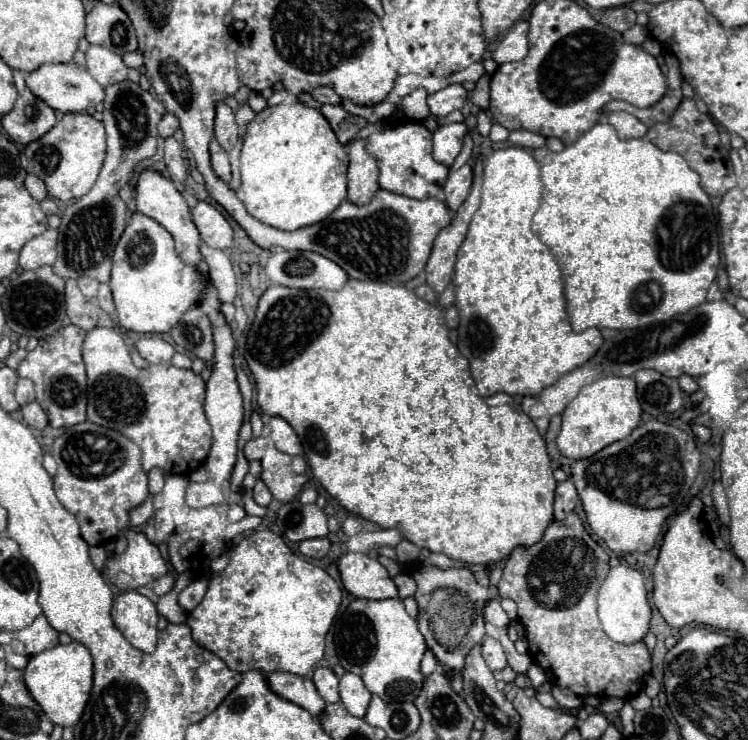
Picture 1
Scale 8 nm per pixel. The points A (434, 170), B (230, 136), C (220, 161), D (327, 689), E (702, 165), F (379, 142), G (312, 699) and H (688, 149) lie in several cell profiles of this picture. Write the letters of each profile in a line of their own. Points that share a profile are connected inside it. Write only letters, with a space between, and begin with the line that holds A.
A F
B
C
D
E H
G

